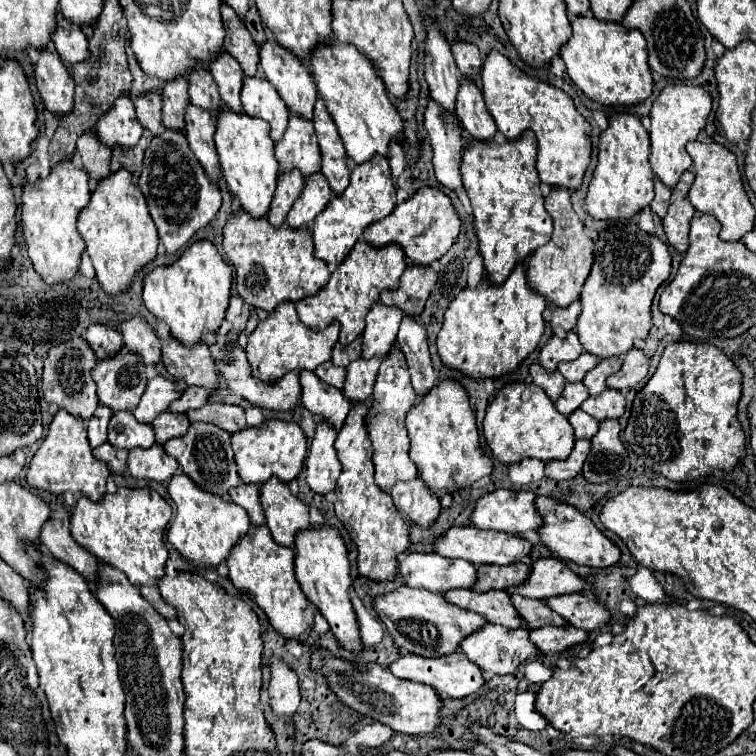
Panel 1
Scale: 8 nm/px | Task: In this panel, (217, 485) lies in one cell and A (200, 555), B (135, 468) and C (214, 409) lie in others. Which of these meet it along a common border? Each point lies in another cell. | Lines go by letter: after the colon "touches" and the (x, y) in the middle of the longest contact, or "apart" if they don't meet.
A: touches (201, 487)
B: touches (172, 456)
C: touches (214, 424)

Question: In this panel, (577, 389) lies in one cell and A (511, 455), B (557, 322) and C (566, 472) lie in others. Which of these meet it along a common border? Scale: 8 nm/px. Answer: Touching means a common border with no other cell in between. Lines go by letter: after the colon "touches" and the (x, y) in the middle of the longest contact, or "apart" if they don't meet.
A: touches (559, 411)
B: apart
C: apart

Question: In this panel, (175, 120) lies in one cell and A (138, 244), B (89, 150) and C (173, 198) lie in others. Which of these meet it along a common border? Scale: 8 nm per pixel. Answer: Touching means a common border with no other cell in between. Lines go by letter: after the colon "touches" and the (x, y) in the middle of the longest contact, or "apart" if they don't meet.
A: apart
B: apart
C: touches (174, 129)

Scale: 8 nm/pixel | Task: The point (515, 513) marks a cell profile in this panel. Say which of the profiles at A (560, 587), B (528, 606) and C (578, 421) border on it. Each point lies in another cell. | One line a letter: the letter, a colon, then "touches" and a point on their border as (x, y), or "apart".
A: apart
B: apart
C: apart

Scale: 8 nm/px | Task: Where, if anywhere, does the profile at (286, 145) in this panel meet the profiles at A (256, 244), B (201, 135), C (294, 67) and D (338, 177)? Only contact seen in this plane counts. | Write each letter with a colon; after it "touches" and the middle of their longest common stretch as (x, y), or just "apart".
A: apart
B: apart
C: touches (300, 115)
D: touches (318, 144)

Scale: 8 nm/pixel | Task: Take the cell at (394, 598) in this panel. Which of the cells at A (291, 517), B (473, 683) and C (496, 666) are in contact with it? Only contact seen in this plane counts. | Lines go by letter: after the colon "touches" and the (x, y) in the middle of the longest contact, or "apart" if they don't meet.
A: apart
B: touches (429, 656)
C: touches (470, 634)

